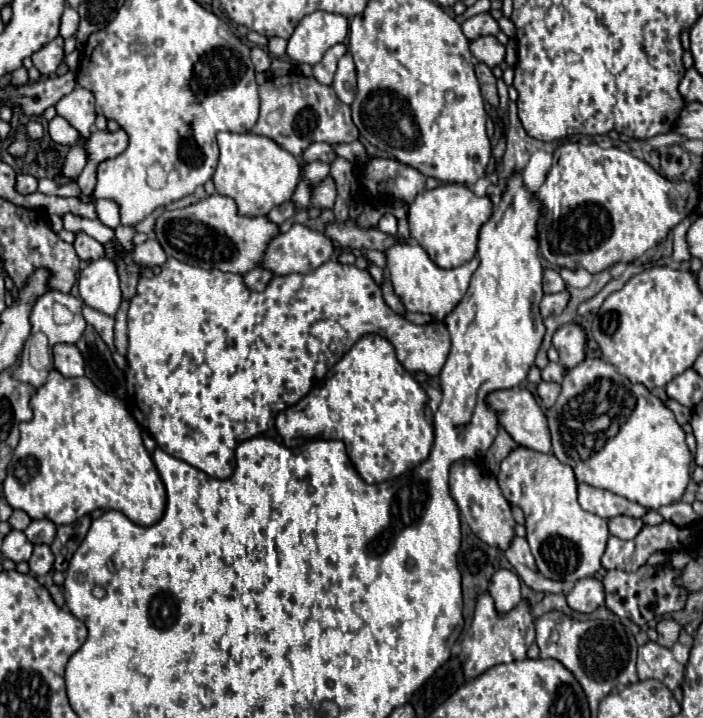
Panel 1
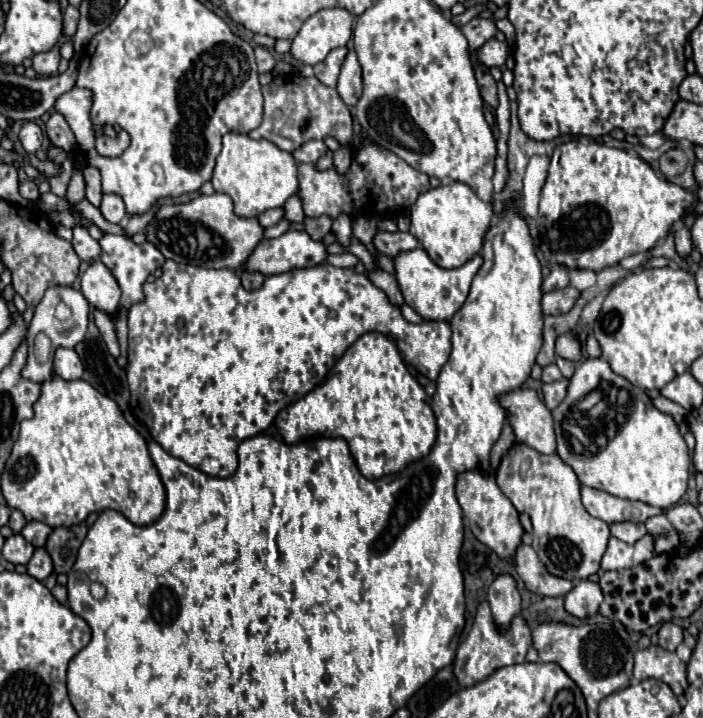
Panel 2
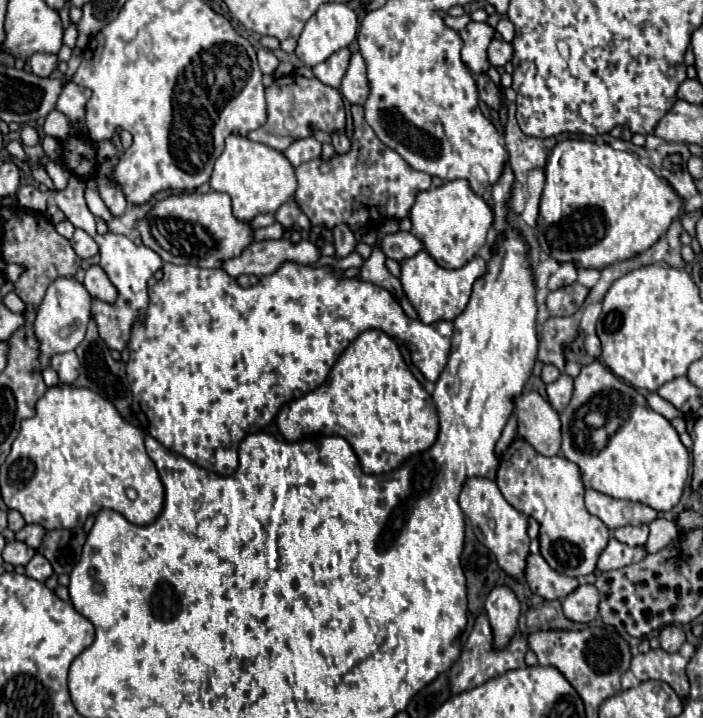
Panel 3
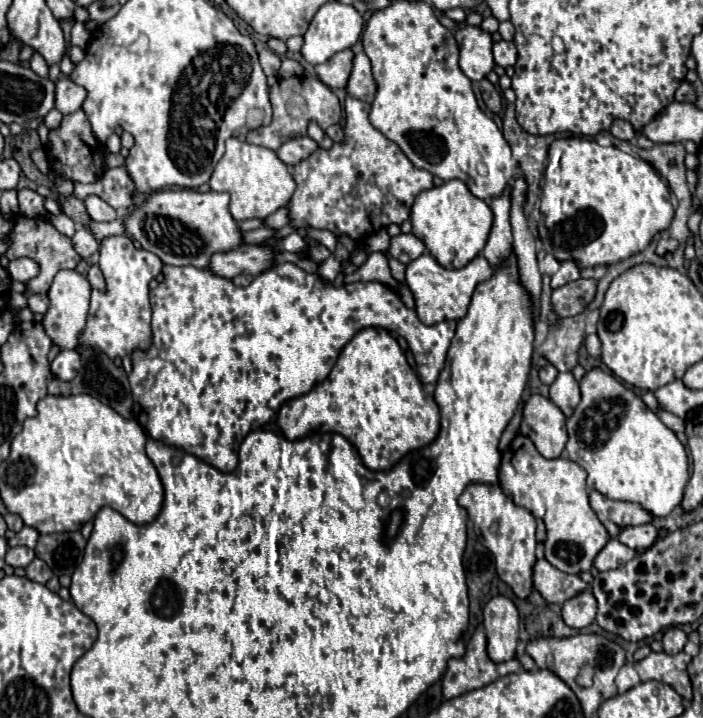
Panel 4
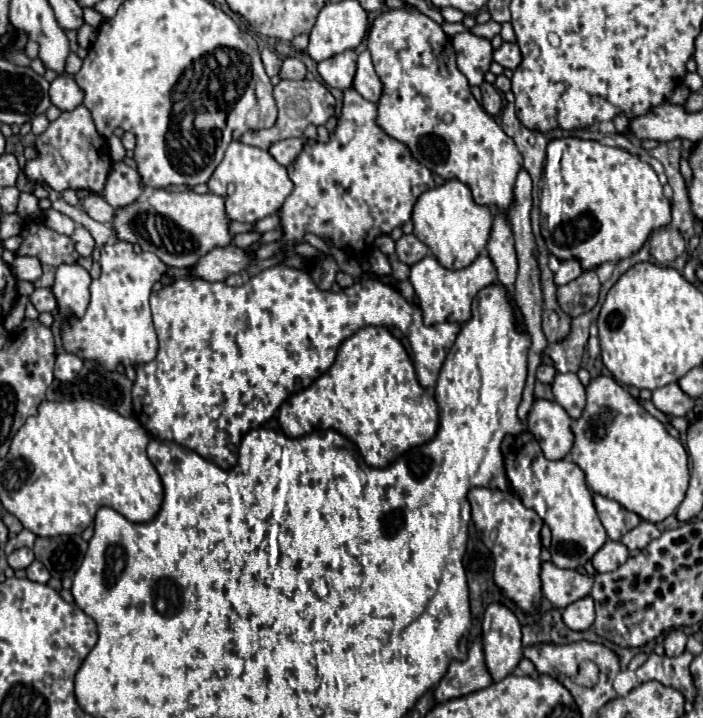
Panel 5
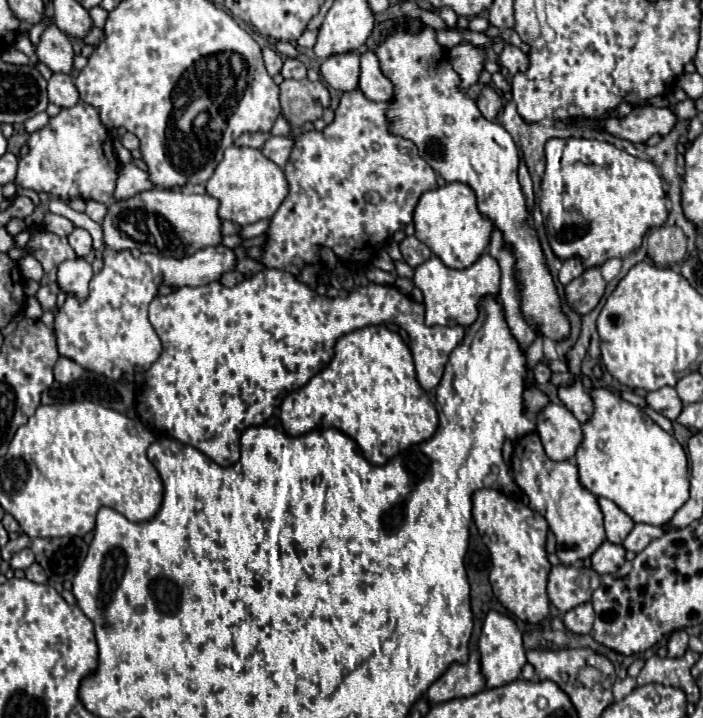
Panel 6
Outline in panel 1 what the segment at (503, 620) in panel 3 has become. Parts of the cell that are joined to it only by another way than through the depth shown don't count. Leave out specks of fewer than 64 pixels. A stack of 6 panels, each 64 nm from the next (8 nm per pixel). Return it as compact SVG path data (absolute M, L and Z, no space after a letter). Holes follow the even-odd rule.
M510 570L494 572L494 576L490 578L488 592L492 594L496 610L500 614L512 610L522 600L522 596L520 596L520 578Z

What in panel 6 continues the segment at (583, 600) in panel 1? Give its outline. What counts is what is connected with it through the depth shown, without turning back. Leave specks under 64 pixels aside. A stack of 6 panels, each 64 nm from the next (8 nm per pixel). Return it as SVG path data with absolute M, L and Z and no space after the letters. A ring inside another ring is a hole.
M580 604L564 614L564 626L574 634L590 634L594 624L594 610L592 604Z

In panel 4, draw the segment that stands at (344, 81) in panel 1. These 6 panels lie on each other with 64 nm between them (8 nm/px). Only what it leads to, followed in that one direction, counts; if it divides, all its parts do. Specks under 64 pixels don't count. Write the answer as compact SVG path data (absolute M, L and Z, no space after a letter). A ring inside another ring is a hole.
M358 52L352 62L352 72L346 84L346 92L362 102L372 102L376 94L376 82L372 78L370 60L364 52Z

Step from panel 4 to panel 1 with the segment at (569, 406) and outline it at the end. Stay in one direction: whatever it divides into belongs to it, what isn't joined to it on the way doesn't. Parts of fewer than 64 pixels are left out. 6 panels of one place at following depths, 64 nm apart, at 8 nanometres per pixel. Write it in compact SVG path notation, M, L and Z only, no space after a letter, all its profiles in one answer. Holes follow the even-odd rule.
M540 382L536 390L538 390L538 396L542 400L542 408L550 408L556 402L558 394L560 394L560 384L556 384L556 382Z

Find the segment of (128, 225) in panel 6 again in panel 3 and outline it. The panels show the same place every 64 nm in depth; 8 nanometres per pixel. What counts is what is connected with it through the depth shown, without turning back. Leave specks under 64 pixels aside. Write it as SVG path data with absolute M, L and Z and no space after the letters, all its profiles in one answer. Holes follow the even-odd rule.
M192 192L160 200L150 216L138 222L138 232L142 242L160 254L164 262L192 264L198 268L220 268L222 262L240 256L254 242L254 228L232 214L230 196L222 192Z

